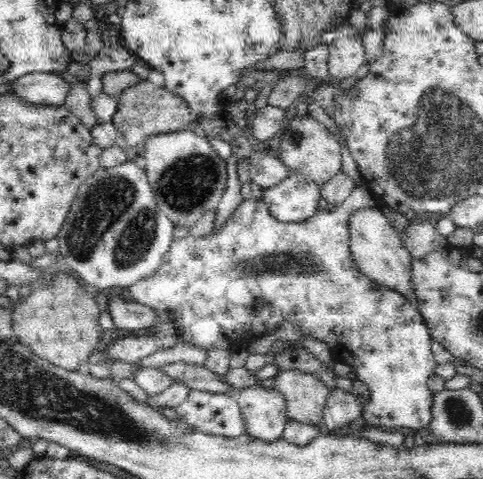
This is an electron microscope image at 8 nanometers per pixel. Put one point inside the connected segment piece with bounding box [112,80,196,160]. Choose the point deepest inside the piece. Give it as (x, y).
(144, 110)

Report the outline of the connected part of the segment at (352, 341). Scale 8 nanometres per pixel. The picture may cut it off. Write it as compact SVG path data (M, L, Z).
M365 184L356 187L350 195L336 207L328 210L318 211L314 216L297 223L284 223L276 220L265 206L262 199L255 199L253 196L244 200L238 208L232 213L232 216L224 222L222 230L218 233L208 233L205 236L194 237L188 235L186 237L177 237L171 241L170 250L163 257L163 263L158 271L155 272L148 280L142 280L133 284L128 290L127 295L134 303L150 307L159 313L160 316L168 318L168 322L176 327L179 340L189 342L194 346L199 346L205 351L212 349L226 349L227 351L238 352L243 349L247 350L247 346L253 341L264 336L272 334L274 330L278 330L278 326L282 322L292 322L294 327L300 330L302 338L313 336L322 342L326 342L330 348L342 348L342 352L346 350L348 354L352 354L353 377L366 384L369 388L369 398L363 400L363 417L368 422L369 427L386 428L386 427L404 427L404 428L426 428L432 420L432 407L434 394L428 389L428 379L435 374L438 362L432 355L432 335L428 330L421 312L415 305L415 301L408 299L402 292L398 292L395 288L388 288L387 285L380 284L379 281L372 280L366 276L355 265L353 258L348 231L348 218L354 210L360 208L370 208L370 206L378 206L378 199L372 194L372 191Z

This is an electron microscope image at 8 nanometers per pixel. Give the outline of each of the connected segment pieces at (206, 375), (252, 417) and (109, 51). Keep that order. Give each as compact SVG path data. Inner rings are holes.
M178 361L160 367L176 384L184 384L191 390L202 390L212 393L228 393L230 386L225 384L215 372L204 364L189 364Z
M259 384L239 390L235 395L244 419L244 430L248 436L264 443L274 443L283 438L289 418L286 402L273 388Z
M110 45L102 50L89 62L91 74L86 82L90 97L100 98L103 93L103 76L112 71L130 71L136 64L140 63L138 58L129 48L121 45Z

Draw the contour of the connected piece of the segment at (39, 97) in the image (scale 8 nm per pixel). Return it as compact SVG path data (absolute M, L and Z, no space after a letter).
M32 73L17 78L11 85L9 92L24 98L32 105L62 107L71 95L72 83L66 81L59 74Z

